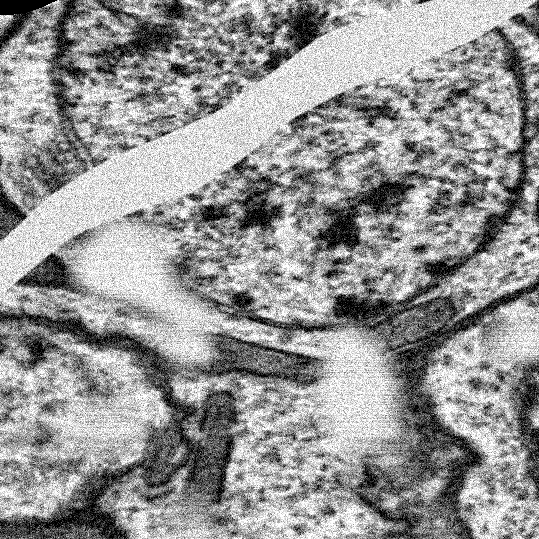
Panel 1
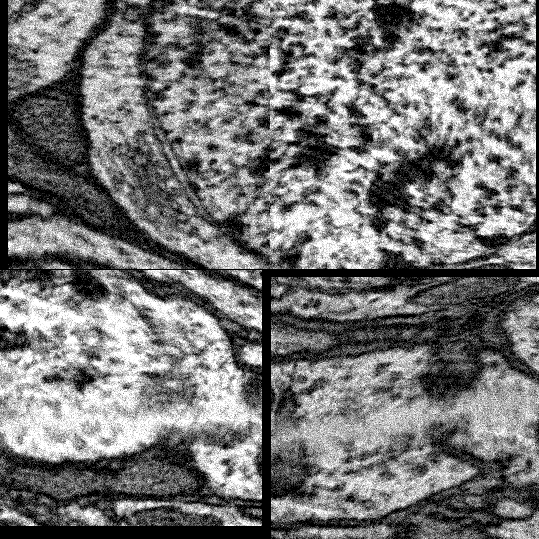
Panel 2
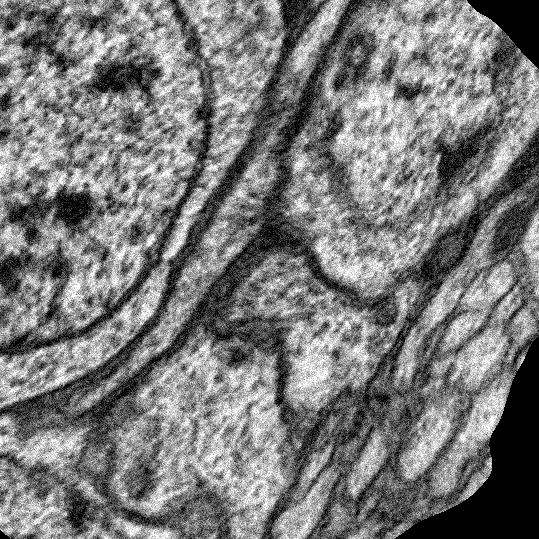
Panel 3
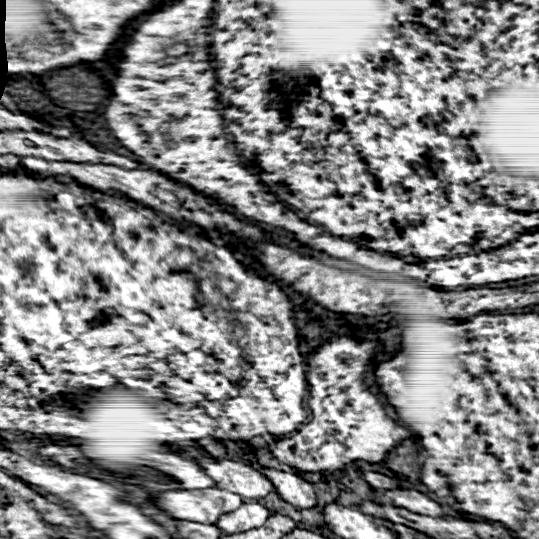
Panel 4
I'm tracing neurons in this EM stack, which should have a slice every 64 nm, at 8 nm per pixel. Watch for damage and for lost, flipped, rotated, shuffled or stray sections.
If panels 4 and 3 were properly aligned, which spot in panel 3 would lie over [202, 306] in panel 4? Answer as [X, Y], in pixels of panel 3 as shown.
[342, 167]

